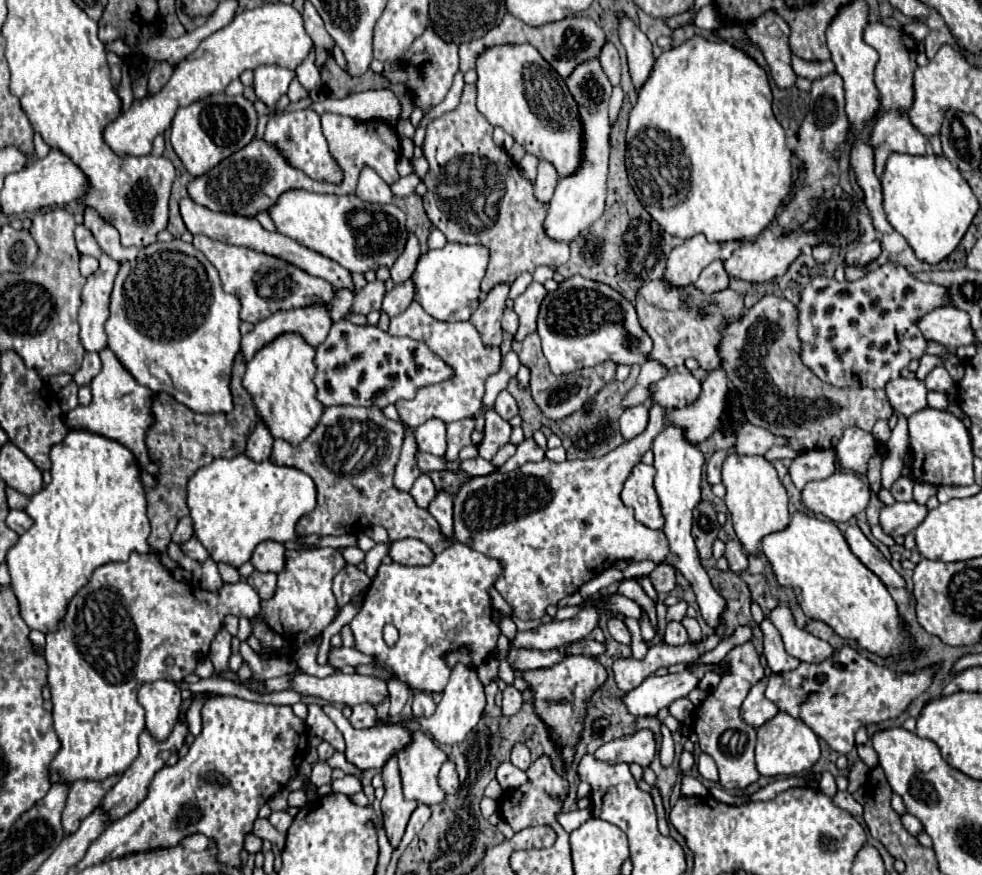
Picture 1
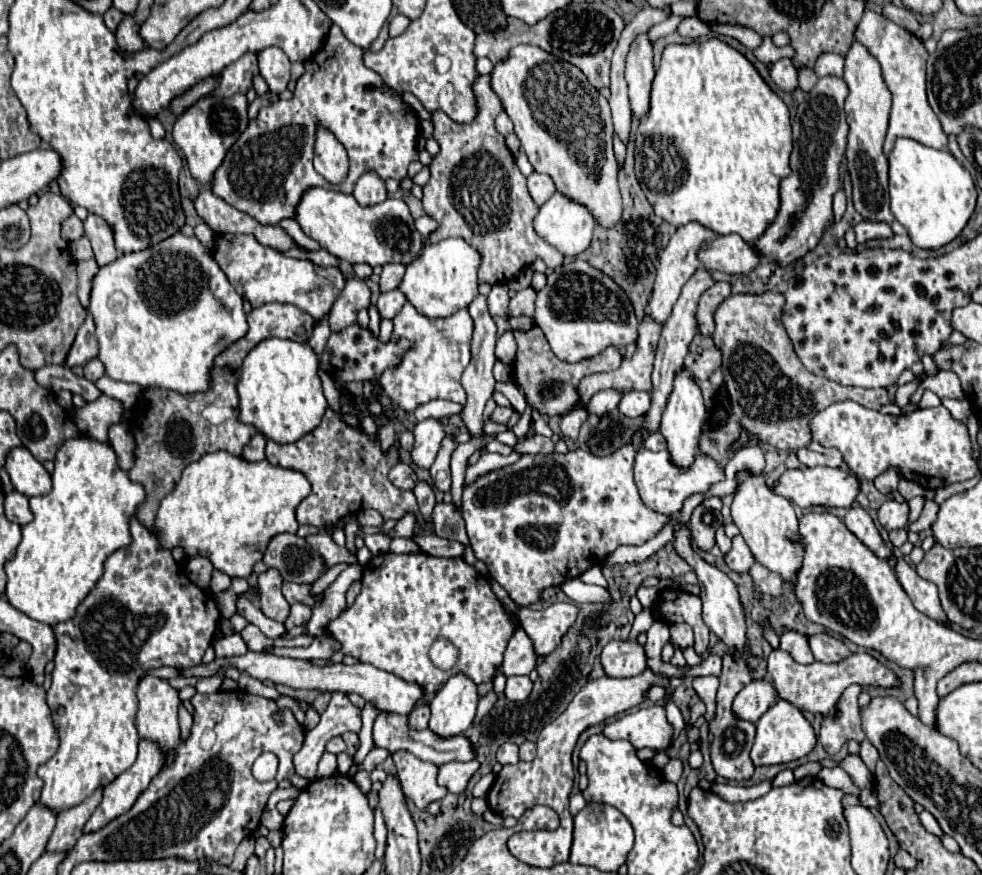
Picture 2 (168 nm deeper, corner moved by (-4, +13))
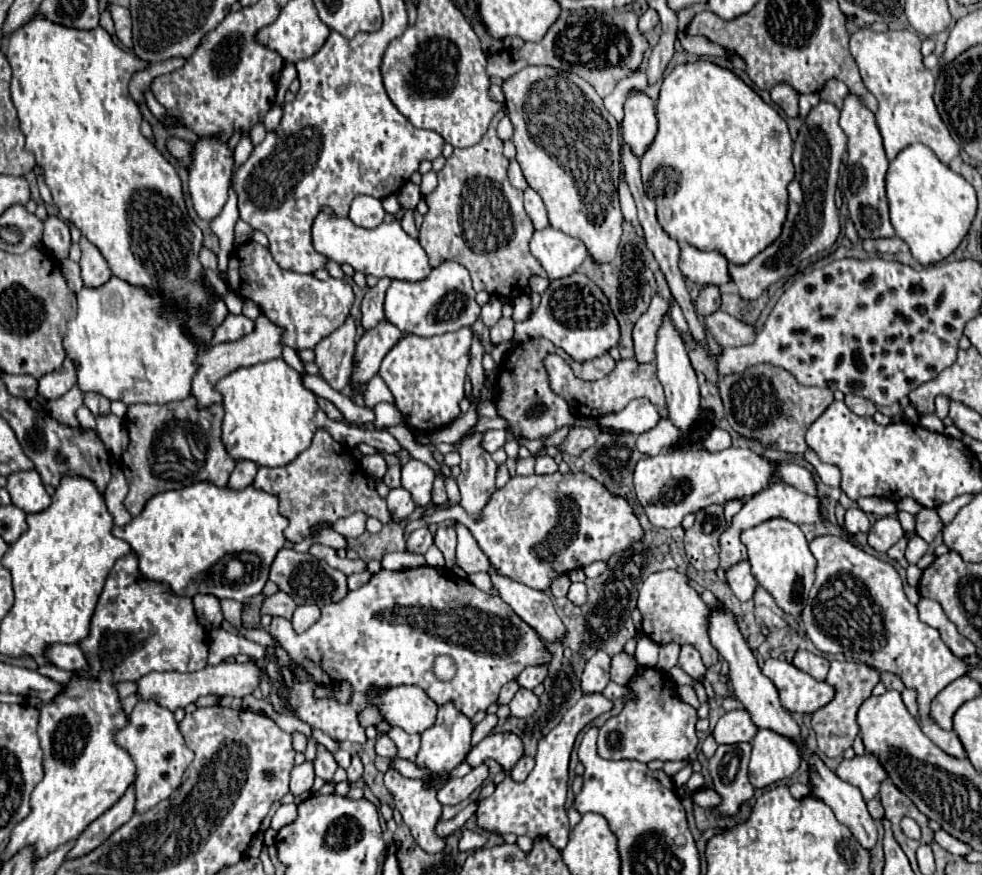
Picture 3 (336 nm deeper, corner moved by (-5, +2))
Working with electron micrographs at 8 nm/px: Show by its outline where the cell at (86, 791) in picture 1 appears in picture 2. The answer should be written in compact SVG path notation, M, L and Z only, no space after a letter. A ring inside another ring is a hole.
M98 786L82 804L76 804L72 808L66 808L58 814L58 822L54 828L54 834L50 836L48 848L50 852L68 852L74 848L76 840L82 836L82 828L90 814L96 810L96 806L102 800L102 786Z

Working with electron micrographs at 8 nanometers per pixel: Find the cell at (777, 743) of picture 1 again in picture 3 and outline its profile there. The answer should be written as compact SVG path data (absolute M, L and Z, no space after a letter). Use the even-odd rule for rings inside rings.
M759 729L751 739L751 747L753 753L749 763L749 781L755 789L763 789L781 779L787 779L799 769L799 747L779 733Z

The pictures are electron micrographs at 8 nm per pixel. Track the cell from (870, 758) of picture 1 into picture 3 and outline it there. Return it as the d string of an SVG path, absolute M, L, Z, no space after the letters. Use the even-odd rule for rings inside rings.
M831 661L827 683L835 687L835 697L833 697L833 701L829 701L827 705L823 705L821 709L817 709L811 715L811 727L817 733L819 749L827 757L841 757L843 751L853 745L853 739L859 733L857 719L855 719L857 709L871 695L873 687L879 681L881 681L881 671L875 667L869 667L863 663L853 663L853 661Z

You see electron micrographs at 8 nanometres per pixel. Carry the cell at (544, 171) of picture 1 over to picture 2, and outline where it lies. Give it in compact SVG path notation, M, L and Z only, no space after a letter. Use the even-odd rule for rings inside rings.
M532 172L528 176L528 190L534 198L534 202L538 206L542 206L554 192L556 192L556 186L552 182L552 178L548 174L540 174L540 172Z

